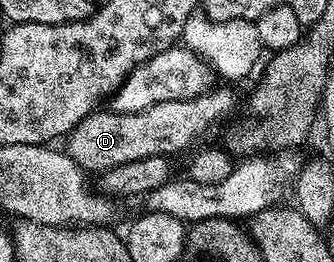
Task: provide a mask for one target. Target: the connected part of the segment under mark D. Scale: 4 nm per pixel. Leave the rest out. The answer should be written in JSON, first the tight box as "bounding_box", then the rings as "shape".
{"bounding_box":[68,92,229,174],"shape":[[[216,92],[191,100],[160,102],[144,112],[95,110],[85,116],[70,133],[68,154],[79,168],[95,174],[104,173],[121,163],[135,162],[136,159],[146,159],[149,156],[173,157],[173,152],[184,151],[197,136],[202,136],[209,130],[210,123],[217,116],[222,116],[229,110],[229,98],[222,92]]]}

